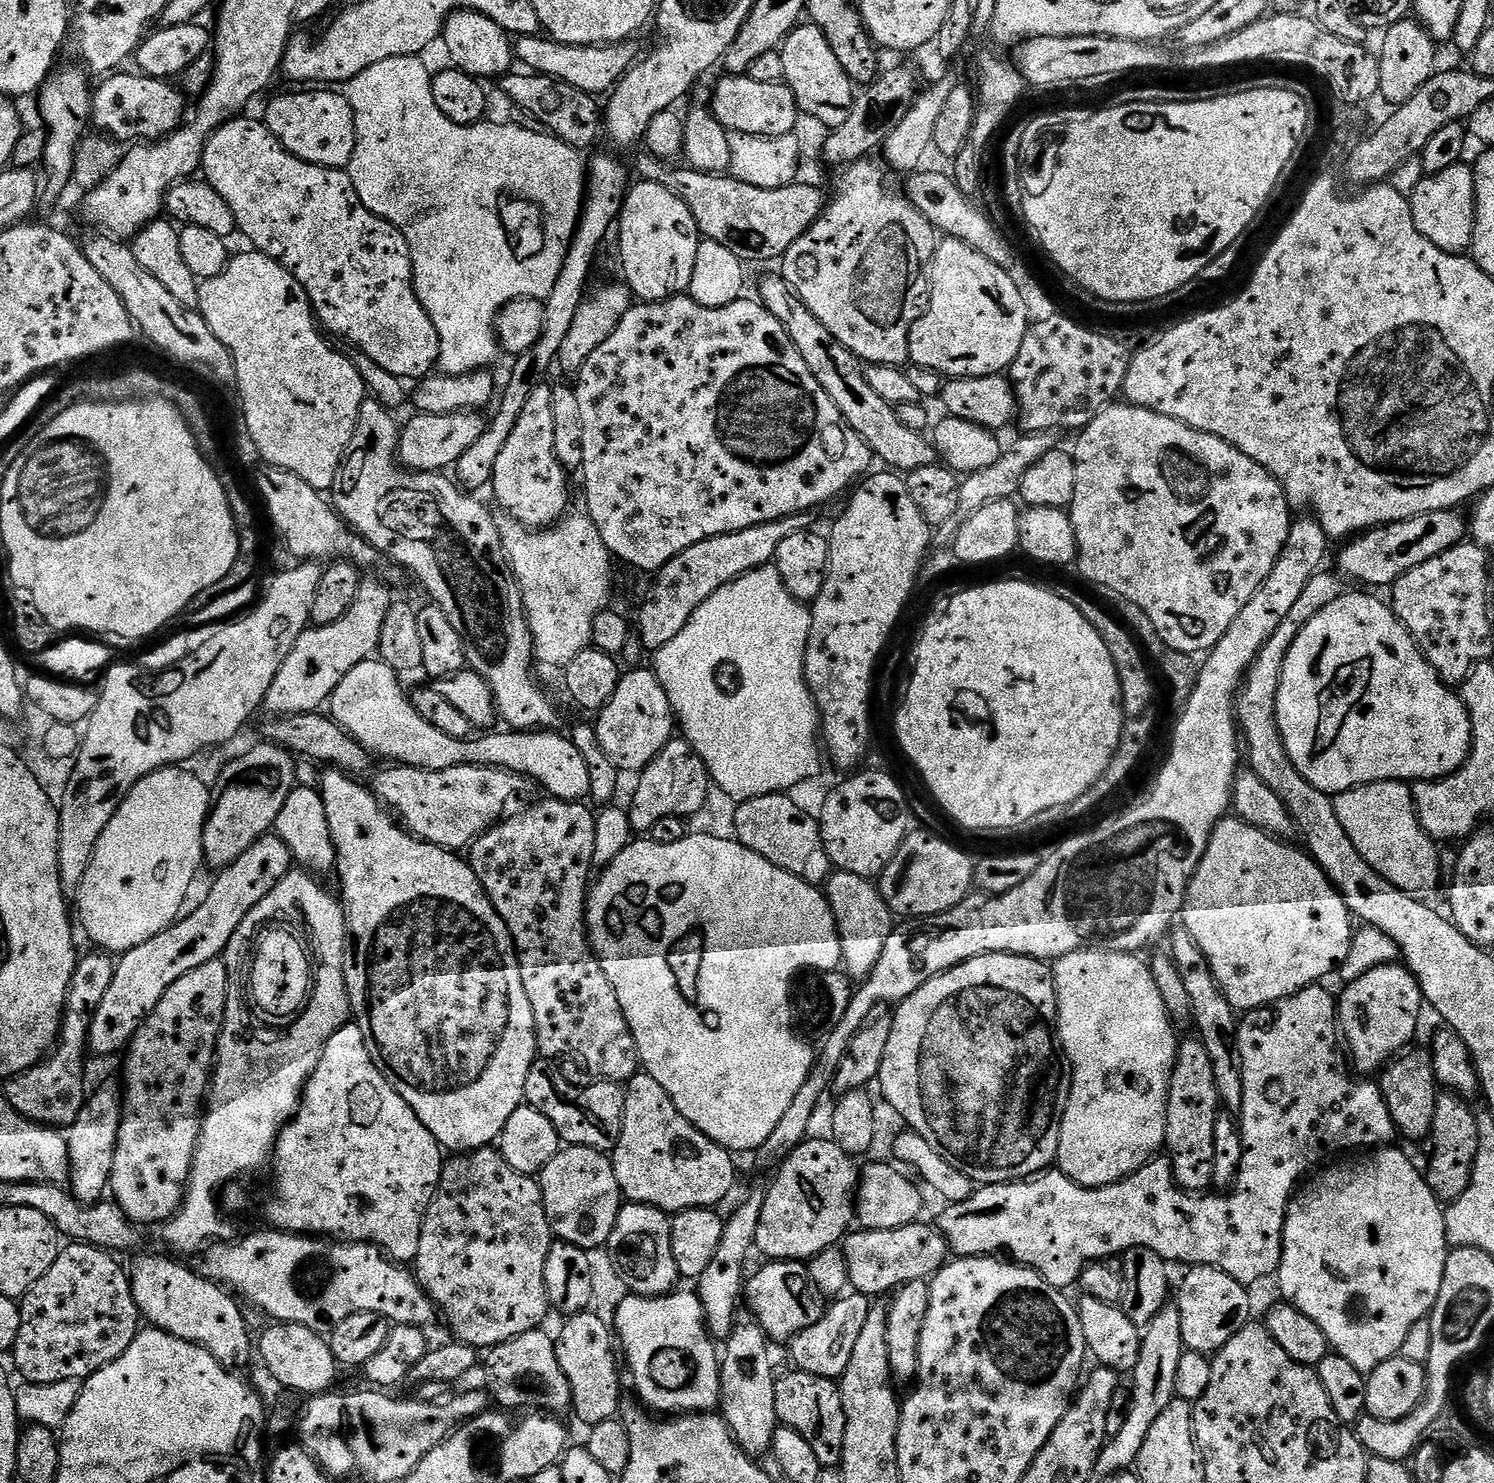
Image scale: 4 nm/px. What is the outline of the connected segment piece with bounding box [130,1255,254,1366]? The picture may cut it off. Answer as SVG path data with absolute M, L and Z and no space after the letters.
M171 1255L144 1256L130 1268L132 1293L136 1309L151 1327L161 1328L174 1338L201 1344L213 1352L225 1366L244 1364L248 1351L253 1351L254 1340L248 1337L248 1324L239 1308L237 1297L221 1285L202 1278L187 1263L179 1264Z

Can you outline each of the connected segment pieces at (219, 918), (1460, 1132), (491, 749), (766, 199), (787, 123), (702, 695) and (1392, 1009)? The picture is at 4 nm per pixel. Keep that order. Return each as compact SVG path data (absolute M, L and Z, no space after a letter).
M275 834L258 838L258 842L254 842L254 846L246 850L246 854L242 854L242 858L234 861L229 868L219 869L217 876L220 877L213 882L212 889L204 896L204 901L189 916L187 913L175 924L162 930L162 934L150 938L150 942L142 942L142 946L134 946L130 951L123 953L115 961L114 982L110 982L106 995L94 1014L94 1022L88 1031L88 1048L100 1056L112 1056L115 1052L123 1053L131 1042L132 1035L144 1023L144 1019L152 1013L154 1006L158 1006L158 1002L162 1002L162 994L166 994L166 990L170 990L170 986L174 986L178 978L190 974L190 970L198 970L198 966L206 966L206 962L221 959L242 918L246 918L246 914L250 914L250 910L254 910L254 906L258 906L258 902L262 902L262 898L266 898L266 894L270 894L270 890L274 890L280 879L293 871L293 868L294 861L286 842L282 842Z
M1441 1091L1434 1106L1434 1126L1430 1137L1432 1144L1432 1161L1426 1167L1426 1179L1430 1190L1441 1202L1458 1199L1470 1186L1474 1158L1478 1154L1478 1122L1477 1113L1467 1099L1455 1092Z
M363 660L346 674L329 700L332 719L371 755L428 772L460 765L504 768L531 781L536 780L555 800L580 802L589 797L590 772L586 760L567 735L562 736L556 730L503 730L479 735L480 738L452 738L418 714L400 680L399 673L383 660Z
M643 155L636 160L637 177L640 180L658 182L662 186L666 186L666 190L678 194L678 198L682 198L682 202L686 202L686 206L690 206L690 214L694 214L701 237L726 246L726 250L731 250L739 260L745 262L751 262L751 260L779 261L786 254L786 250L790 250L790 246L794 246L794 242L798 242L798 238L802 238L802 234L806 234L806 230L810 230L810 226L814 226L814 222L824 213L826 207L826 196L823 196L812 184L797 182L781 188L759 188L737 180L731 174L699 172L691 166L672 168L676 166L669 166L665 161L659 160L657 156Z
M724 74L721 77L716 88L711 89L710 107L723 128L727 128L729 132L741 132L755 136L785 136L797 131L796 123L802 120L802 113L787 84L754 82L754 78L746 74L742 76Z
M774 566L759 568L753 572L745 572L734 582L719 588L686 622L686 626L666 646L655 649L656 665L654 671L662 690L666 690L666 698L672 707L672 715L675 723L682 731L683 739L690 746L694 746L696 753L702 758L702 762L708 771L709 781L715 787L721 788L730 798L737 802L761 798L762 795L774 795L776 793L789 793L791 788L798 783L806 782L808 778L814 778L822 772L820 766L820 752L822 756L822 727L820 725L820 711L816 708L816 699L812 697L812 691L804 677L804 659L806 658L806 646L810 638L810 626L812 625L812 609L805 601L796 600L786 590L778 570Z
M1397 962L1383 964L1362 974L1362 978L1343 990L1345 992L1338 996L1338 1019L1343 1039L1350 1049L1351 1063L1357 1073L1379 1073L1389 1061L1401 1055L1413 1043L1411 1040L1416 1036L1422 1009L1418 982L1407 966Z

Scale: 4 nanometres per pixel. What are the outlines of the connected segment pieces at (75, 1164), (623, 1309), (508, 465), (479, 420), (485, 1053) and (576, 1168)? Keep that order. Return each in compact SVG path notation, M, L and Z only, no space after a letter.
M108 1080L87 1093L78 1118L66 1129L70 1191L79 1204L99 1204L109 1191L123 1109L121 1085Z
M673 1290L666 1296L637 1296L628 1294L628 1297L621 1302L616 1308L616 1324L614 1320L614 1332L618 1337L618 1344L621 1349L628 1351L628 1368L626 1364L626 1372L632 1375L632 1384L636 1387L639 1403L643 1407L651 1410L656 1414L695 1414L697 1412L712 1412L720 1402L720 1365L722 1363L721 1353L716 1352L718 1347L717 1341L711 1332L708 1331L708 1322L704 1318L704 1307L700 1301L699 1295L695 1291L680 1292L681 1290Z
M540 384L526 401L514 423L514 430L502 447L494 465L490 491L508 511L511 519L533 530L551 528L564 519L568 508L569 473L559 464L554 454L554 415L551 410L553 385Z
M459 411L444 414L416 414L408 425L400 428L398 460L407 471L443 473L451 469L466 450L482 437L486 420L479 411Z
M328 770L318 783L318 791L326 806L326 822L330 822L330 838L336 851L335 875L340 875L340 892L346 925L346 947L344 950L344 977L348 987L348 1003L354 1022L366 1038L366 1050L374 1058L381 1074L388 1079L390 1086L406 1098L406 1102L418 1114L422 1126L434 1134L441 1149L452 1154L472 1152L476 1148L495 1145L500 1139L500 1132L510 1122L510 1114L524 1104L526 1074L530 1066L538 1059L536 1047L536 1023L534 1010L530 1010L530 998L526 998L526 986L522 986L520 960L512 944L506 922L494 910L486 890L478 882L472 865L467 859L460 860L455 851L439 848L425 840L413 836L407 828L398 823L397 817L385 805L380 803L371 787L359 784L359 779L339 770Z
M565 1147L538 1173L538 1183L542 1190L546 1218L556 1240L565 1240L585 1250L603 1249L607 1245L622 1207L622 1193L612 1161L605 1153L595 1152L592 1148Z

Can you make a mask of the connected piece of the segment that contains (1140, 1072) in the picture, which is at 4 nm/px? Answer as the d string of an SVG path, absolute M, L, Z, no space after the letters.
M1081 948L1078 952L1066 954L1061 960L1051 965L1052 977L1056 983L1056 1001L1058 1014L1056 1027L1058 1029L1058 1043L1066 1057L1067 1063L1076 1073L1071 1073L1070 1087L1066 1095L1068 1101L1062 1114L1062 1126L1058 1138L1058 1154L1055 1167L1075 1184L1083 1188L1105 1188L1132 1176L1142 1166L1149 1164L1157 1155L1156 1152L1165 1147L1166 1110L1168 1109L1168 1087L1172 1081L1172 1071L1176 1065L1176 1049L1178 1047L1178 1032L1166 1010L1166 1002L1162 1002L1162 994L1158 994L1158 982L1154 982L1154 974L1147 963L1140 961L1139 955L1131 952L1103 952L1100 948Z

